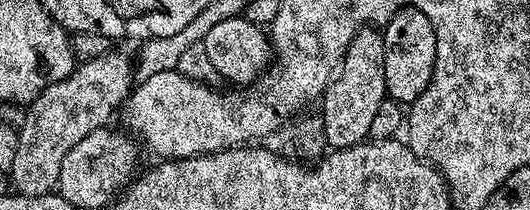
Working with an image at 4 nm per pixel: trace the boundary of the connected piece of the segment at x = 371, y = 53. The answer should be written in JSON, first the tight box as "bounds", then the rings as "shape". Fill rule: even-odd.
{"bounds":[319,26,387,148],"shape":[[[368,26],[358,28],[351,42],[345,48],[345,57],[341,59],[341,67],[330,79],[328,88],[320,97],[319,115],[323,118],[323,126],[327,134],[329,148],[350,148],[356,144],[364,144],[369,140],[371,121],[379,106],[387,98],[385,90],[385,38]]]}

